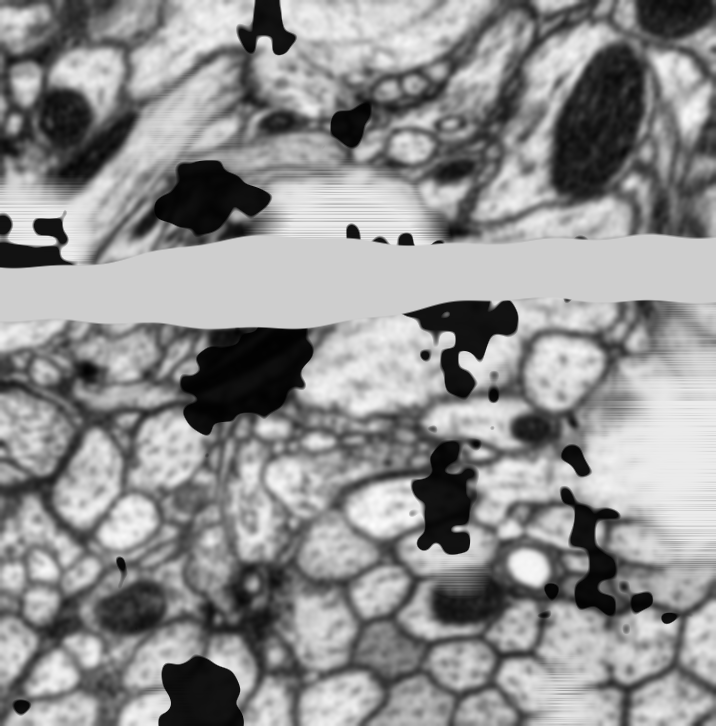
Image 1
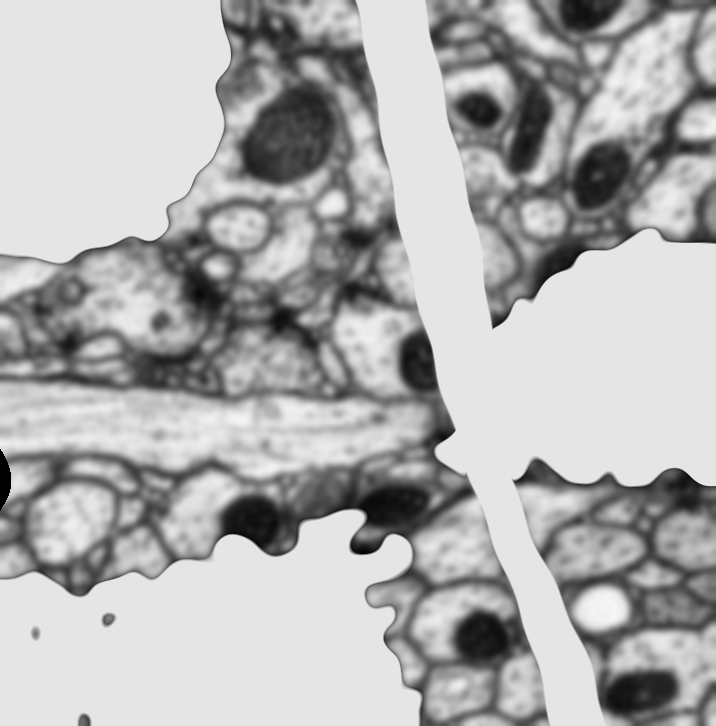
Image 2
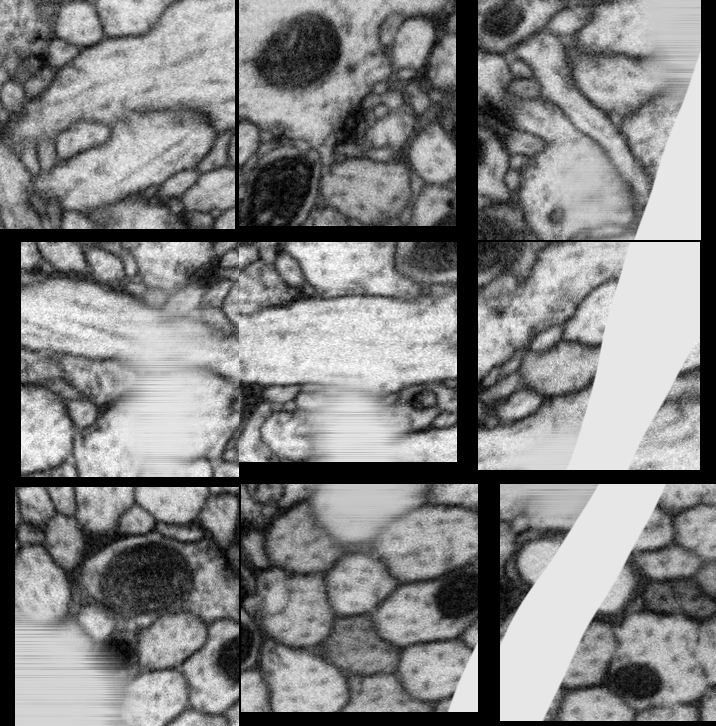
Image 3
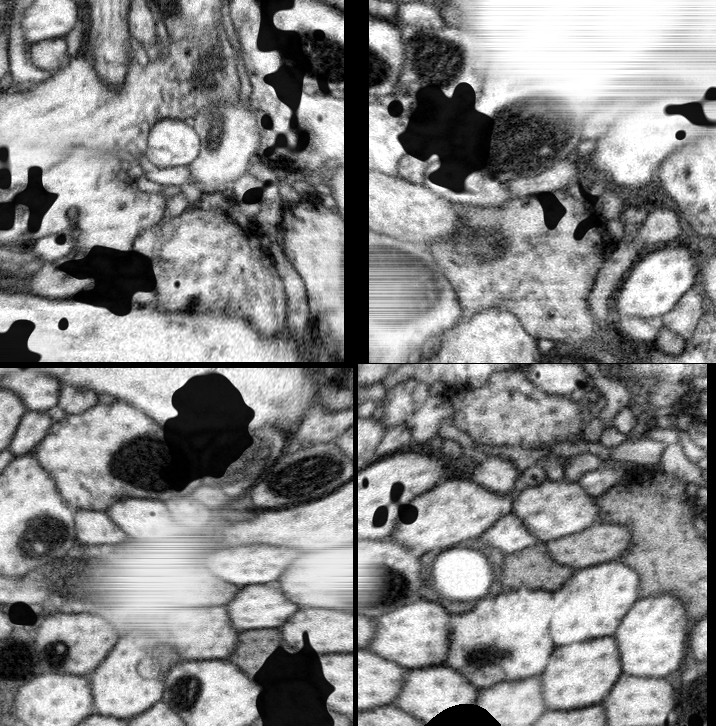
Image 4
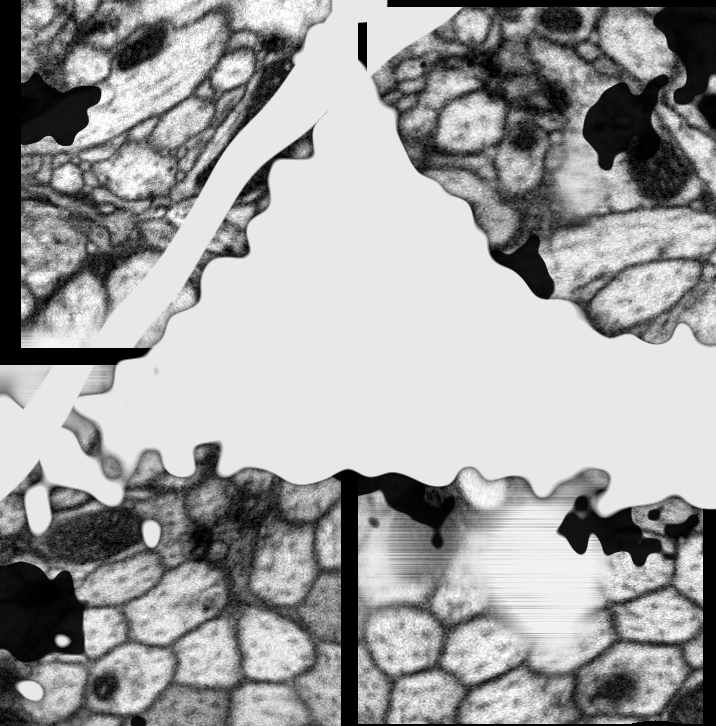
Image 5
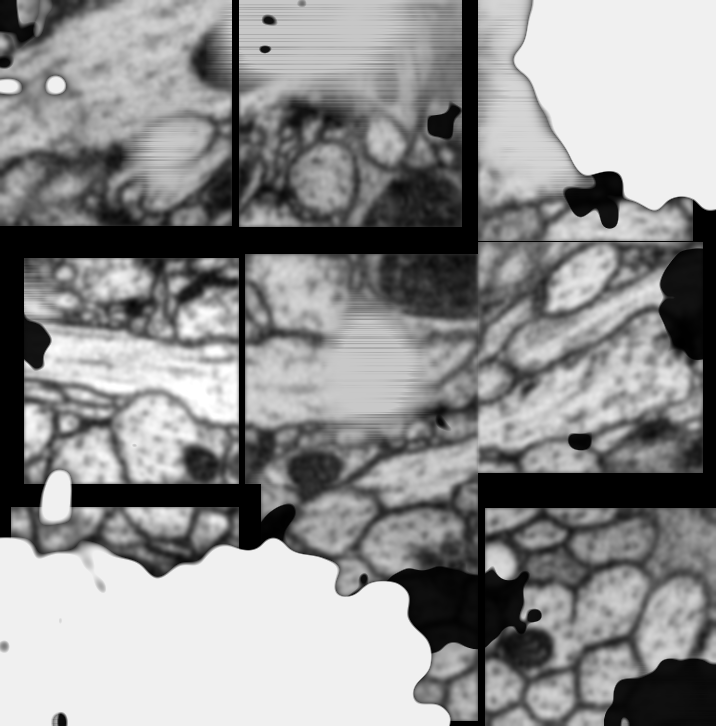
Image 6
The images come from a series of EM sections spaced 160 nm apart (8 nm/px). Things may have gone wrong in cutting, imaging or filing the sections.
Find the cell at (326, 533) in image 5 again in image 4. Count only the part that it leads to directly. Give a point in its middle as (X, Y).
(261, 608)

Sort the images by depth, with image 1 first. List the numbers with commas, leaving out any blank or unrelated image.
1, 5, 3, 6, 2, 4

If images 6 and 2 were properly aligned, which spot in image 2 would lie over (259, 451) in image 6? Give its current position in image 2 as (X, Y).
(328, 500)

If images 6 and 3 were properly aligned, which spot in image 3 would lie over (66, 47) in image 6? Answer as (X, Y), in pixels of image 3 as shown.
(166, 38)

